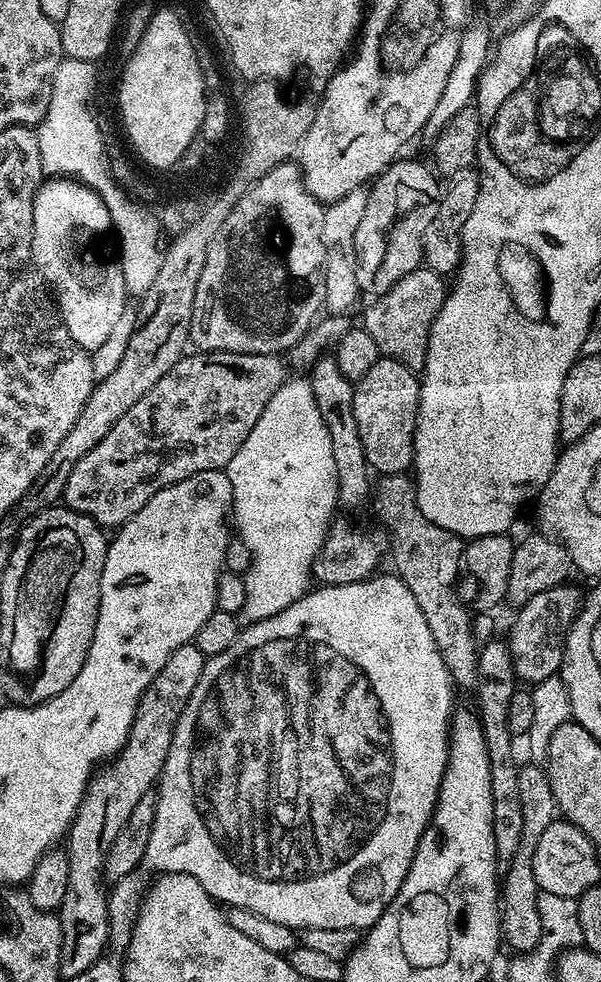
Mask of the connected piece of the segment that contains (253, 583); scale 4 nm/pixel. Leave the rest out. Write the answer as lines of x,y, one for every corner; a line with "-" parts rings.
285,379
270,402
266,402
262,418
254,422
254,430
250,430
246,442
242,442
238,454
230,458
226,469
232,487
234,528
236,520
239,539
246,542
252,555
248,571
243,573
246,602
242,616
248,622
265,620
286,610
286,606
309,591
312,563
316,561
324,535
328,532
334,516
332,511
338,508
338,476
334,468
330,430
326,430
326,422
322,422
322,414
318,414
318,402
314,402
307,379
296,379
300,380

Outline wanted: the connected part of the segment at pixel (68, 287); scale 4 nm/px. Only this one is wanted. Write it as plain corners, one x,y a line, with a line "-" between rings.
48,178
34,198
32,263
54,293
57,309
70,338
91,353
114,331
126,307
119,263
108,257
112,219
100,193
75,178

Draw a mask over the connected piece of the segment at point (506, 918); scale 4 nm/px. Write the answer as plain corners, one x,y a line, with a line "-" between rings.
521,767
518,776
518,795
522,802
522,840
518,842
518,850
510,862
508,869
502,873
502,883
498,888
500,902
500,935
503,943
513,948
512,952
519,954
529,952
545,935
539,921
538,900
540,887
534,878
534,846
538,846
538,838
542,838
546,826
557,819
558,809
556,799
550,790
548,773
543,767

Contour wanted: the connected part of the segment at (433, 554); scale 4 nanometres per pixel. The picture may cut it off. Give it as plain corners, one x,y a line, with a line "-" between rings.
381,475
374,484
374,502
376,512
392,539
390,556
396,563
395,575
414,594
414,602
422,610
426,618
426,626
430,626
430,634
434,634
434,642
442,654
442,662
446,662
448,672
452,676
453,685
469,690
475,689
480,681
480,653
478,640
472,633
472,620
469,609
461,604
456,595
458,577
462,571
462,540
450,530
430,522
422,514
416,497
416,485
407,475

